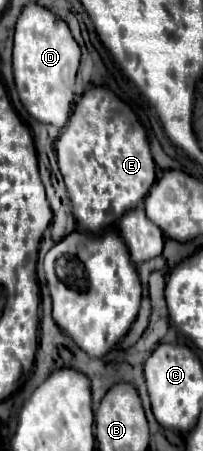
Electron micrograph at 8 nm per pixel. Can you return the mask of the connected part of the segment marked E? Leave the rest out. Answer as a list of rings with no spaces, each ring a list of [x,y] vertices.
[[[90,88],[76,104],[70,122],[56,142],[58,166],[72,202],[78,228],[98,234],[144,200],[156,180],[146,132],[136,114],[108,88]]]

